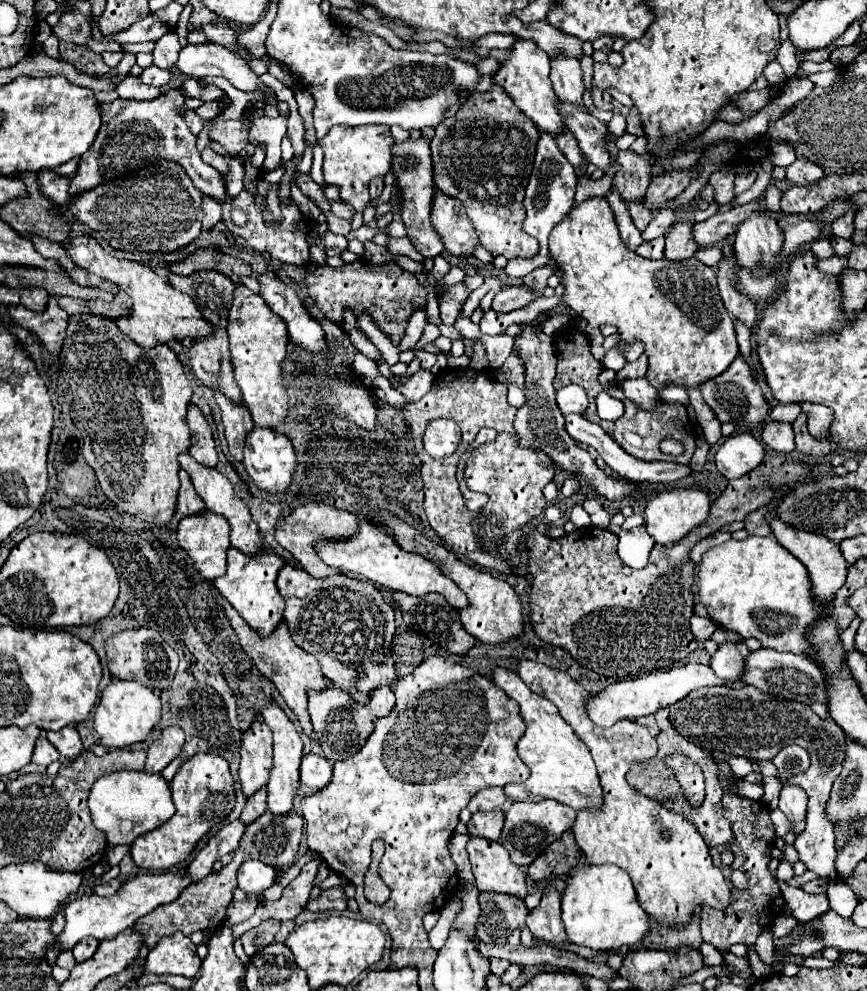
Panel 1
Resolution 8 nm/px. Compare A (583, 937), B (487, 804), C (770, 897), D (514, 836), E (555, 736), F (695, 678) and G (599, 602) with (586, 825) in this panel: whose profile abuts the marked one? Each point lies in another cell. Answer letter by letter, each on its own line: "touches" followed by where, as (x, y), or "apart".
A: touches (631, 883)
B: apart
C: touches (725, 883)
D: touches (574, 821)
E: touches (575, 733)
F: touches (597, 724)
G: touches (564, 672)

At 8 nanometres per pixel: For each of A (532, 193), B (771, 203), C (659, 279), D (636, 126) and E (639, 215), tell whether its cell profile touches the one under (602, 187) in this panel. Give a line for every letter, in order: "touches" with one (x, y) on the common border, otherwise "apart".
A: touches (575, 187)
B: apart
C: touches (589, 198)
D: apart
E: apart

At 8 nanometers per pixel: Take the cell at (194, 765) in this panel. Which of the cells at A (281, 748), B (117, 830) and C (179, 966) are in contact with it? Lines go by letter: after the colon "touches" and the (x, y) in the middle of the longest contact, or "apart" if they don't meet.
A: apart
B: touches (163, 822)
C: apart

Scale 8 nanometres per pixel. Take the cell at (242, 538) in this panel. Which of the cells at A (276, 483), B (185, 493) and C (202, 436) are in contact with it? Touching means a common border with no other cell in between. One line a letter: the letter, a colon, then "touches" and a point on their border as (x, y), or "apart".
A: apart
B: touches (193, 488)
C: touches (199, 462)

